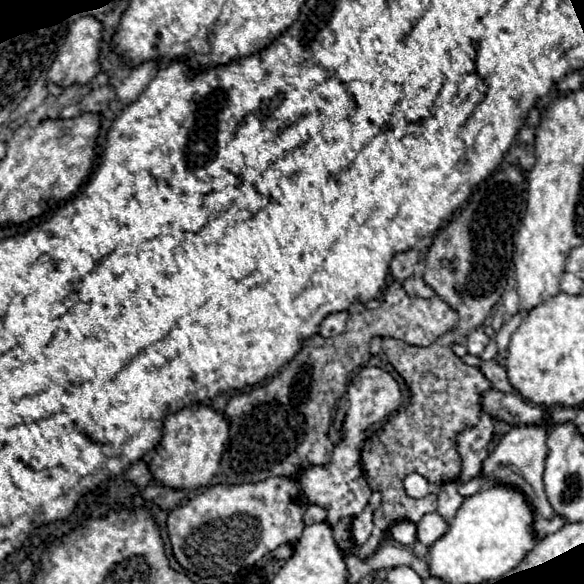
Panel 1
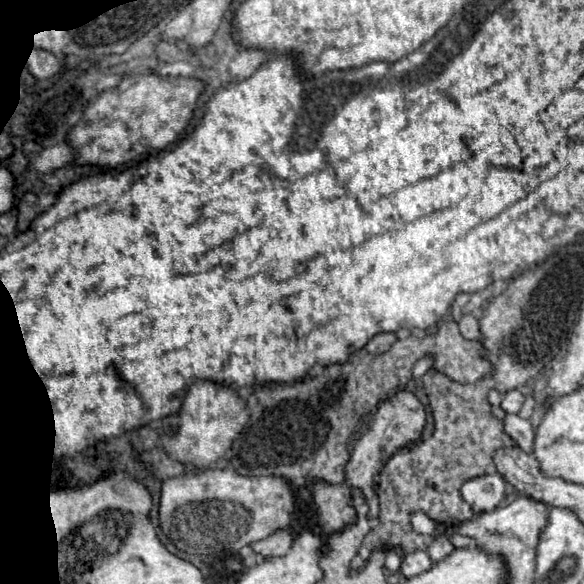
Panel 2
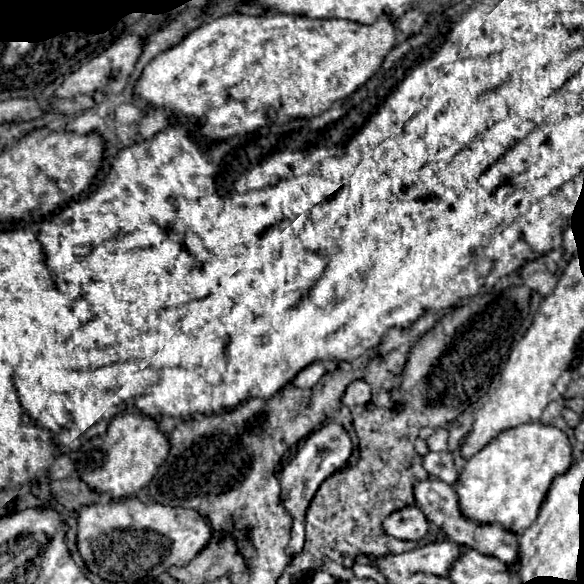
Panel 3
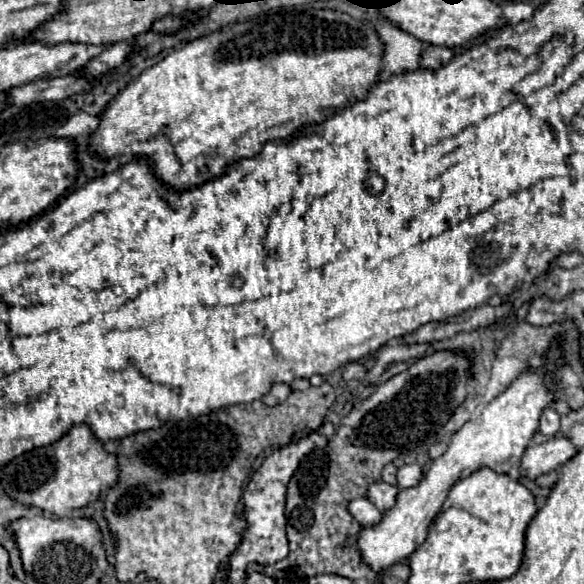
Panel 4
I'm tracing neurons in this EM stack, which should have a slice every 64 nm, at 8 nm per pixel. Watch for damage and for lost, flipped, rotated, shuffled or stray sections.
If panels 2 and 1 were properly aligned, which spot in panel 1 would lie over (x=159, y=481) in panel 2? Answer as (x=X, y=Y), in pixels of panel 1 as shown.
(x=158, y=521)

